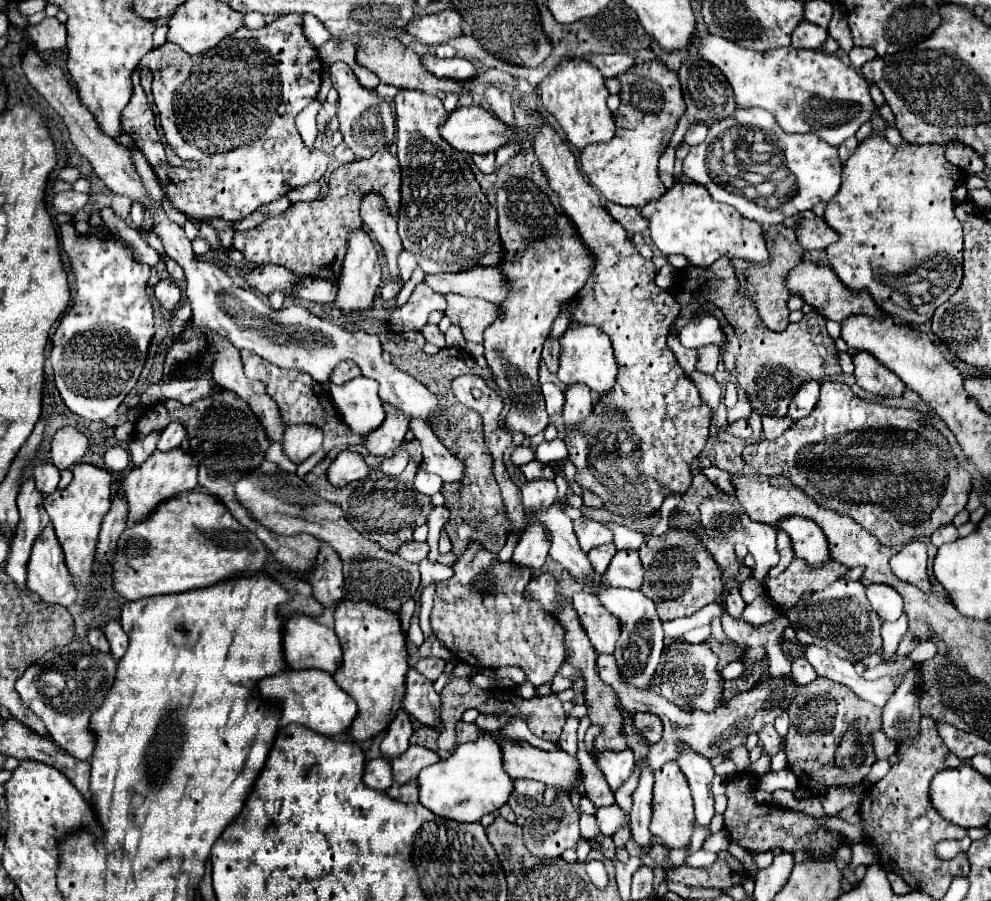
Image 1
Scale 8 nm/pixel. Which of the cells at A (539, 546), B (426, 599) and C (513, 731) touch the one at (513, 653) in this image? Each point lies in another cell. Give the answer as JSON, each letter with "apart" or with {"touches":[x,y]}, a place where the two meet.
{"A":{"touches":[519,568]},"B":{"touches":[431,610]},"C":"apart"}

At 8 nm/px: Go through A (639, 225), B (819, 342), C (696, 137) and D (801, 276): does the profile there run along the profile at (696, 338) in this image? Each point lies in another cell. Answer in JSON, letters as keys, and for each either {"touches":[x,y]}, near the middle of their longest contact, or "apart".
{"A":"apart","B":{"touches":[715,317]},"C":"apart","D":"apart"}

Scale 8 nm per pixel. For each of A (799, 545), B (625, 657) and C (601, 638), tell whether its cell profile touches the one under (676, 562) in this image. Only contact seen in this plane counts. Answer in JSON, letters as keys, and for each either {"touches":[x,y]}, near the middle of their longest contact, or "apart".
{"A":"apart","B":{"touches":[654,604]},"C":"apart"}

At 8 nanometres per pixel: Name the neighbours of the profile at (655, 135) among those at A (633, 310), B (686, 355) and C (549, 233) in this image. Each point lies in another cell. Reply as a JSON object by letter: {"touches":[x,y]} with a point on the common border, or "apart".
{"A":{"touches":[586,178]},"B":"apart","C":"apart"}

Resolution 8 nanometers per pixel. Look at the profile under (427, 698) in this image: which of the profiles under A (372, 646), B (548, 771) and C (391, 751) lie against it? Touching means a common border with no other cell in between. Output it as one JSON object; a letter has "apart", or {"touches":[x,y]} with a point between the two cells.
{"A":{"touches":[404,688]},"B":"apart","C":{"touches":[407,713]}}

